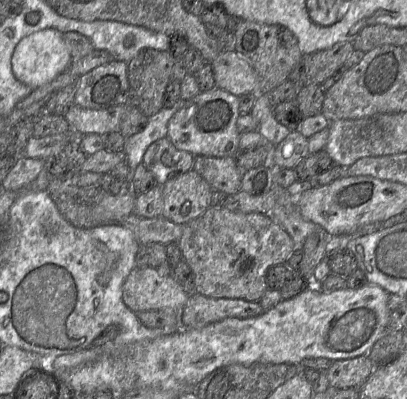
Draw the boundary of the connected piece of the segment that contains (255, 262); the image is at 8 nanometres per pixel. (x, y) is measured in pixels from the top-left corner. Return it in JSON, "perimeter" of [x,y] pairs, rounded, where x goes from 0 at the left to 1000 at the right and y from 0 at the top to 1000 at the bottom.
{"perimeter":[[[518,516],[501,536],[452,564],[437,602],[477,689],[477,732],[523,747],[587,747],[636,754],[661,724],[656,684],[663,669],[703,657],[727,622],[705,579],[661,536],[595,534],[550,516]]]}

